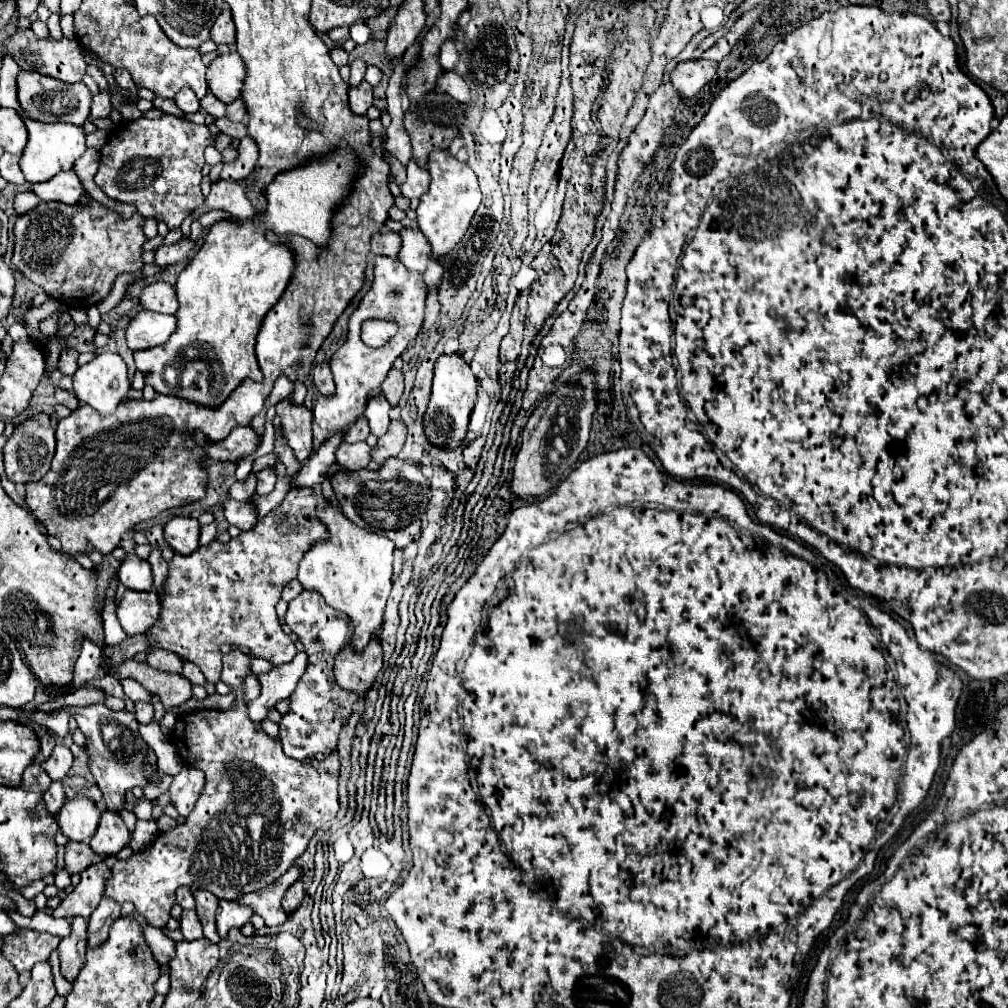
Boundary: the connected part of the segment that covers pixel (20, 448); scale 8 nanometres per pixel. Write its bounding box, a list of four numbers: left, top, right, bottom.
[4,412,56,484]

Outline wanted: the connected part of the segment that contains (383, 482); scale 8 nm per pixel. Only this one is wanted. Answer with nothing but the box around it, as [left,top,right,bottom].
[330,460,428,548]

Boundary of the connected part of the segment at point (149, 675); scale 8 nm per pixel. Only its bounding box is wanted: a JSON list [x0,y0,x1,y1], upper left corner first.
[114,662,192,708]

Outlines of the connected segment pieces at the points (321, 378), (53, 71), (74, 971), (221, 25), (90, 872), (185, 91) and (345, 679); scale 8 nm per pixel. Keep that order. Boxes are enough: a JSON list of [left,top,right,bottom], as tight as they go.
[[312,362,334,396],[4,30,86,82],[58,920,88,982],[210,8,236,46],[52,862,112,918],[174,88,200,114],[334,640,382,696]]

